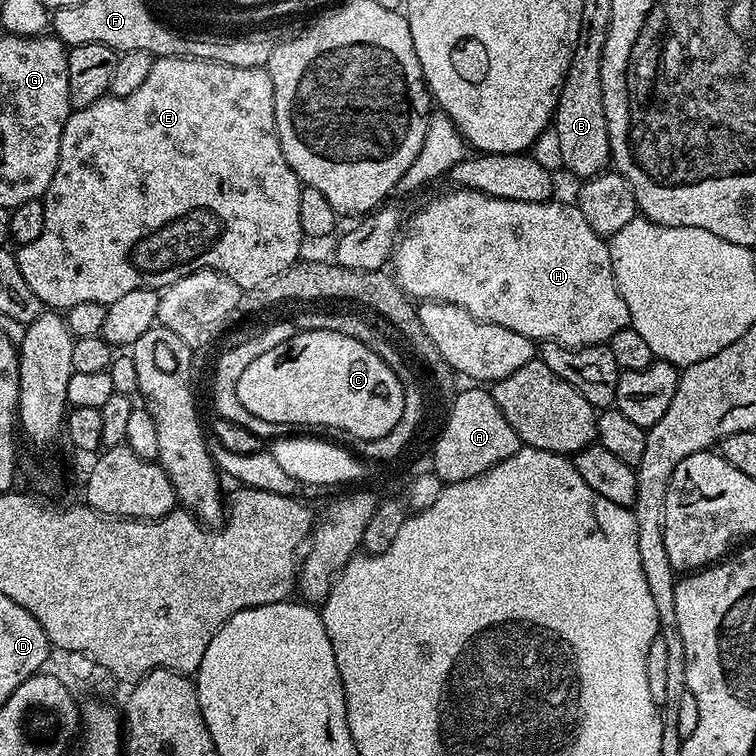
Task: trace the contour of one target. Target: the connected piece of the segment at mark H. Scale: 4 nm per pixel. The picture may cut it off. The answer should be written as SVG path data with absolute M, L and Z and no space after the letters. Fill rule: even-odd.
M463 186L452 191L456 192L444 192L441 196L434 197L429 204L422 205L413 214L412 221L409 224L407 221L403 225L396 247L390 257L390 268L394 273L396 283L399 284L404 293L420 302L441 300L447 304L457 304L465 308L470 314L474 314L477 320L506 326L506 330L514 330L534 342L553 340L566 345L568 348L585 348L591 344L607 345L608 339L614 334L618 334L618 330L629 327L626 302L622 298L614 278L612 259L608 249L609 241L594 230L590 230L590 222L586 222L586 218L582 218L582 210L578 210L575 203L514 202L513 200L503 200L497 196L488 196L484 192L476 192L472 188Z

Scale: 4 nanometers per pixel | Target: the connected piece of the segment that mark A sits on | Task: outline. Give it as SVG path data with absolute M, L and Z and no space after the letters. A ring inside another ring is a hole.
M468 386L458 391L456 399L451 401L448 417L444 420L444 429L432 448L431 471L444 484L462 482L466 478L474 478L490 466L510 458L521 448L518 434L506 422L502 410L494 402L491 391L484 386Z

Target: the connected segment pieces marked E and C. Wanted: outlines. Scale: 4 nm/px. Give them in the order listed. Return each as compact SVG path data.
M162 56L153 59L150 75L142 86L138 86L138 90L125 96L109 94L90 106L75 109L69 115L62 130L58 166L42 197L46 223L42 226L42 234L38 234L34 242L21 244L15 249L18 270L22 270L22 278L26 278L30 290L34 290L40 301L52 310L67 310L78 306L78 302L98 302L107 306L118 302L122 294L130 294L130 290L163 290L169 284L178 282L178 278L186 278L207 268L229 276L242 290L254 288L265 282L266 278L282 274L301 259L300 243L306 240L302 221L298 218L301 187L300 179L294 170L290 170L282 154L276 133L274 82L270 82L267 67L243 68L209 60L191 60L189 56Z
M334 330L297 331L282 346L266 350L246 366L242 378L238 378L238 402L246 406L249 416L266 422L282 422L289 426L313 424L316 428L337 428L356 440L371 442L382 438L394 429L403 412L403 388L405 381L394 374L390 366L370 346L358 342L358 338L346 338Z

